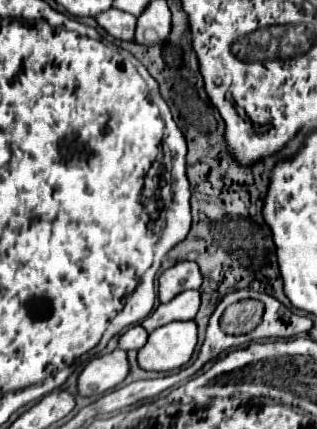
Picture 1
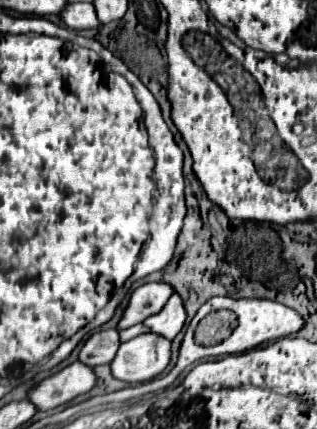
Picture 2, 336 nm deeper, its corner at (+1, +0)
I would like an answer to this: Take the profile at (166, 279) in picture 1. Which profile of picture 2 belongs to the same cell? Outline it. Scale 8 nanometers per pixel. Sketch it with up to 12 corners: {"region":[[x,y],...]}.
{"region":[[139,286],[119,322],[119,330],[157,314],[173,286]]}

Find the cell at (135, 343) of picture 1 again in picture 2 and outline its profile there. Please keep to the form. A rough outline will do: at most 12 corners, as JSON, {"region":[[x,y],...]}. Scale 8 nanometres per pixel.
{"region":[[99,330],[79,360],[91,368],[109,364],[121,340],[117,330]]}

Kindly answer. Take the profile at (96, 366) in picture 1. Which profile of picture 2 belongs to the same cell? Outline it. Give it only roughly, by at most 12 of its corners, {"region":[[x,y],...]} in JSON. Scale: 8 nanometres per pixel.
{"region":[[77,360],[29,392],[53,410],[89,392],[97,376]]}

